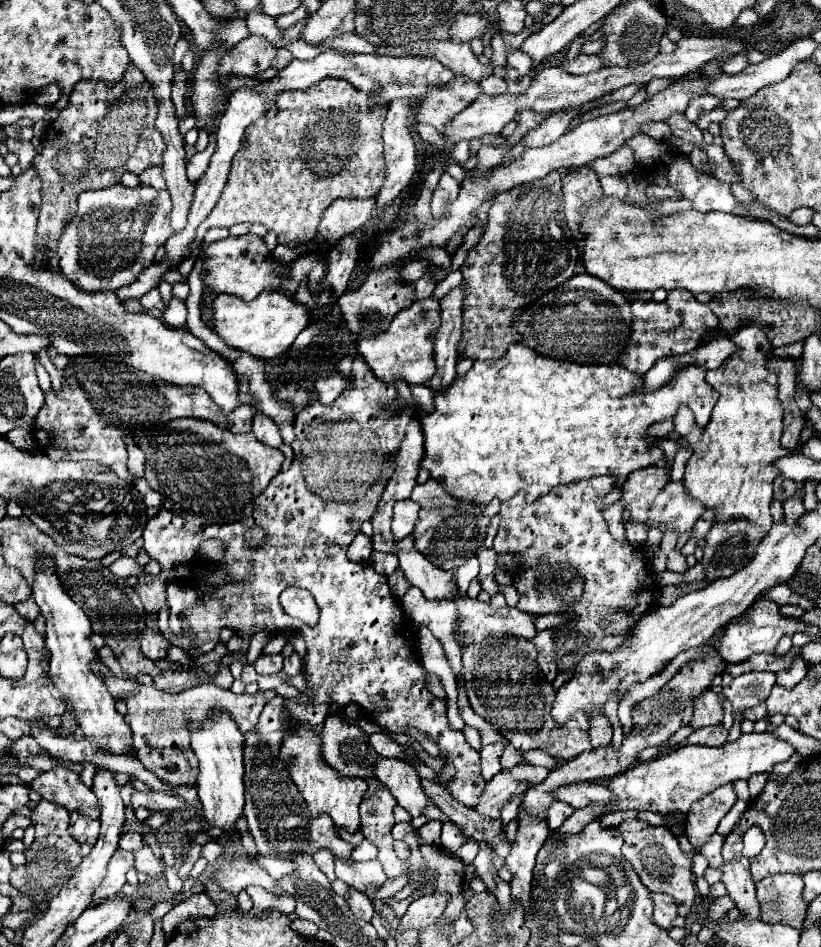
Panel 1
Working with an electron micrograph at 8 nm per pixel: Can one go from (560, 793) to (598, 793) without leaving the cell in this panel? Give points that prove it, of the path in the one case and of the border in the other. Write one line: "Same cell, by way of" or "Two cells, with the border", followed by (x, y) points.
Same cell, by way of (579, 794)

